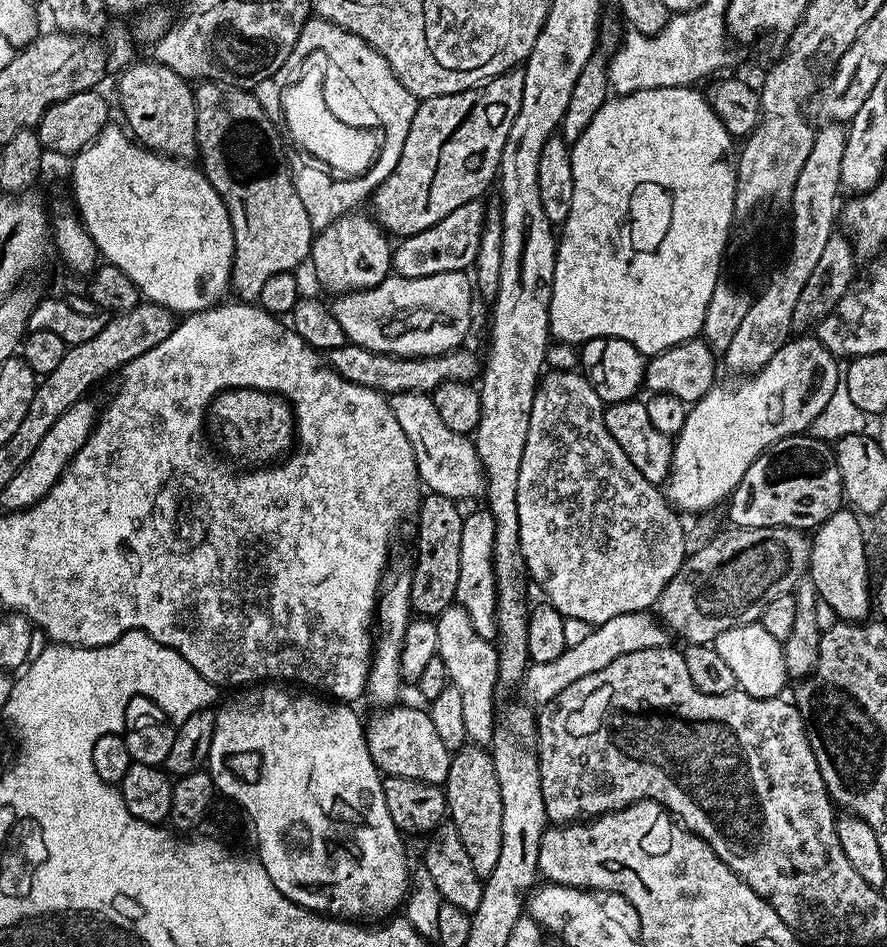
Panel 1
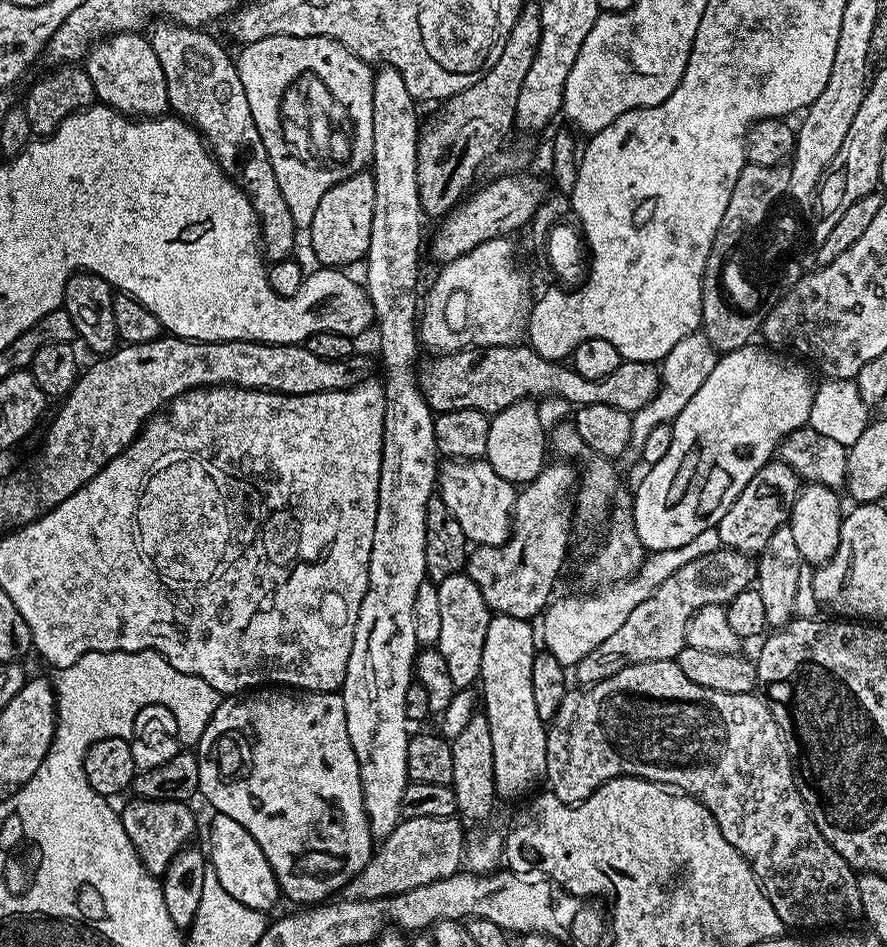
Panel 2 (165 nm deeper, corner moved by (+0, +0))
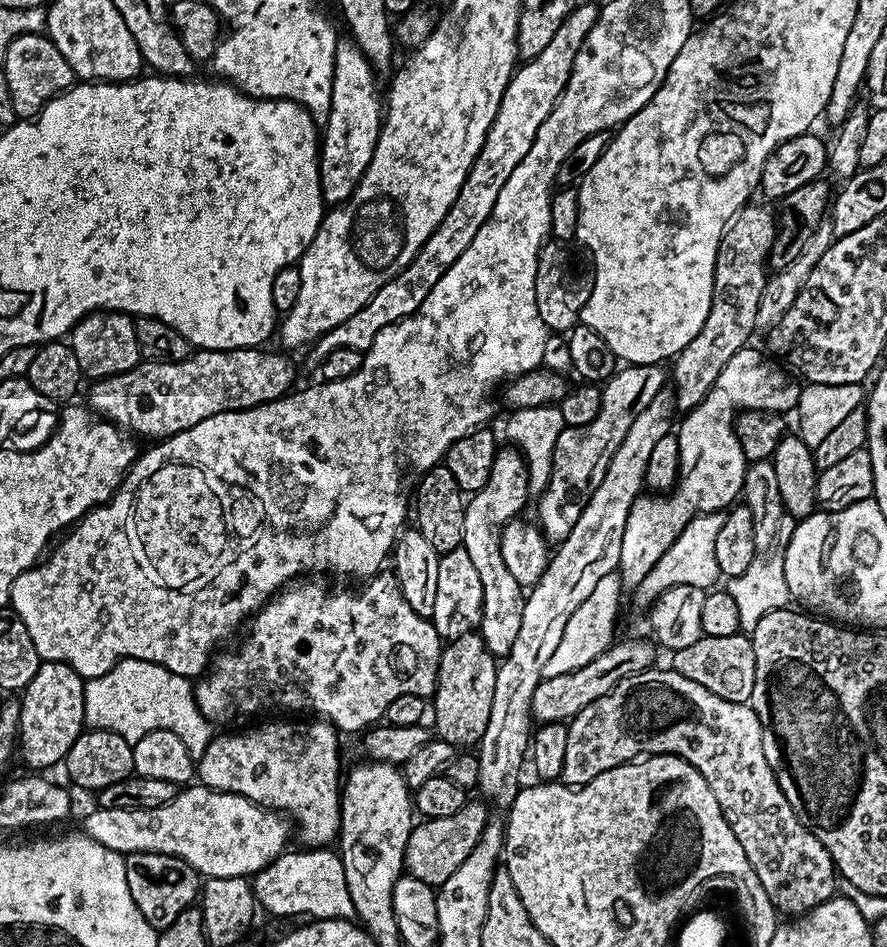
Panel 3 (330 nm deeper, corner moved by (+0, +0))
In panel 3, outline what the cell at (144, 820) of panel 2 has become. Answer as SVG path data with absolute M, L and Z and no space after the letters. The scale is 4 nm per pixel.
M130 852L124 856L126 866L126 886L130 886L130 898L134 898L134 906L142 910L142 918L150 922L150 926L163 930L182 914L182 910L193 907L201 895L202 877L186 862L176 856L161 852Z

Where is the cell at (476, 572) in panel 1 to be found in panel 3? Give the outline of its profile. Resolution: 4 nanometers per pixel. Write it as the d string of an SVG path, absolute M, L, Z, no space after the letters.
M629 364L621 367L610 377L602 388L602 406L598 406L598 416L592 422L586 422L586 426L565 426L562 434L558 434L558 442L554 446L554 462L548 469L548 484L543 492L539 493L540 521L538 527L546 541L553 545L561 544L574 530L574 522L578 522L578 514L590 502L590 494L598 490L598 482L606 475L606 466L610 466L610 458L614 458L614 450L622 446L622 438L626 438L634 418L654 402L654 394L662 391L666 384L666 372L659 364Z

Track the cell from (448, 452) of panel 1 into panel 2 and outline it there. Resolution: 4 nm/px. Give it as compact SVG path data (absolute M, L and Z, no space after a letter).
M486 459L443 461L437 471L437 491L449 507L469 543L477 547L496 547L511 536L512 508L516 504L517 487L498 475Z

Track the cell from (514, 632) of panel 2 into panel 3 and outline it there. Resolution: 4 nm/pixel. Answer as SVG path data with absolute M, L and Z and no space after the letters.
M514 446L497 449L494 465L486 486L473 493L465 503L463 514L463 542L473 567L477 569L482 583L483 606L478 634L493 656L503 658L518 638L522 626L522 611L525 609L525 589L507 569L502 556L500 535L502 527L522 514L530 499L528 468L524 456Z

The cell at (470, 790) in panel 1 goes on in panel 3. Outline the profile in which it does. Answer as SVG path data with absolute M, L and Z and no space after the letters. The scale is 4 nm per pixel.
M475 631L453 636L443 645L436 693L430 697L430 712L436 715L435 735L439 739L453 746L479 745L482 734L486 734L486 722L490 722L497 663L497 657L492 655Z

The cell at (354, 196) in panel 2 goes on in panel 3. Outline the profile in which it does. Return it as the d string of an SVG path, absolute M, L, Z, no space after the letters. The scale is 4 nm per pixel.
M340 38L334 54L334 86L328 119L322 128L320 150L320 189L325 201L336 206L346 202L358 186L370 158L374 158L376 139L382 123L382 92L376 89L377 73L362 54L356 41Z

